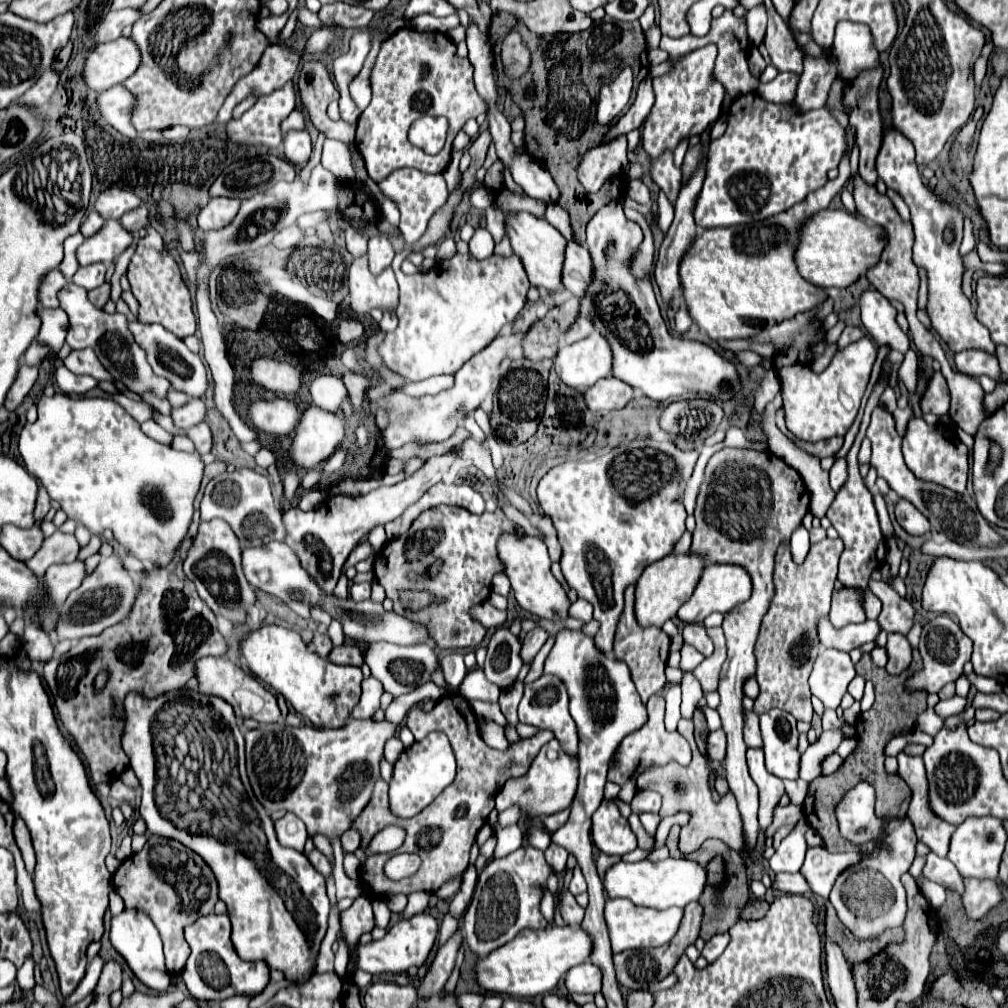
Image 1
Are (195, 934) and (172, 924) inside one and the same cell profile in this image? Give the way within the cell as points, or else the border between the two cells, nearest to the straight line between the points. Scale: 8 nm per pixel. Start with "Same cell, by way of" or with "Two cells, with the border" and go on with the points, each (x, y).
Two cells, with the border (180, 974), (183, 972), (190, 955), (190, 947), (184, 936), (184, 928), (195, 923), (199, 917), (210, 915), (214, 912)

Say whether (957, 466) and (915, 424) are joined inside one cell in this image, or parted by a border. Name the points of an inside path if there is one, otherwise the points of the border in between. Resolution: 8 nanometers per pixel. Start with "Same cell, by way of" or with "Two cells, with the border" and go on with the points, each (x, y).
Same cell, by way of (940, 440)

